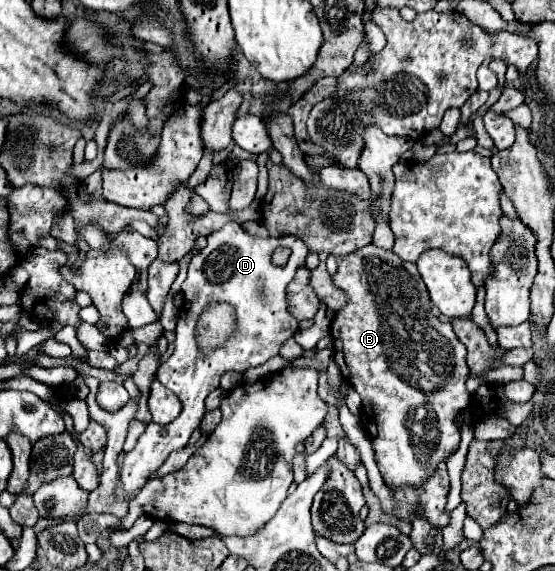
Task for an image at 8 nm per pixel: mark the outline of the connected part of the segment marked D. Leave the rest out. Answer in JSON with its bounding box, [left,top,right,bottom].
[120,223,298,499]

